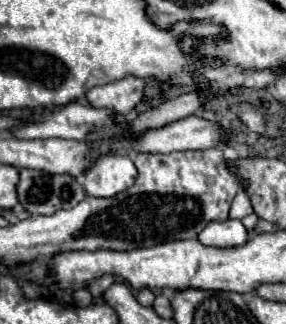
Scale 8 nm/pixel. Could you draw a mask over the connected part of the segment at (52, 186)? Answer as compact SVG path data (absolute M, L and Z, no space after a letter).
M20 170L18 184L20 204L30 214L54 214L62 208L72 208L86 198L84 186L72 176L48 176L40 170Z

